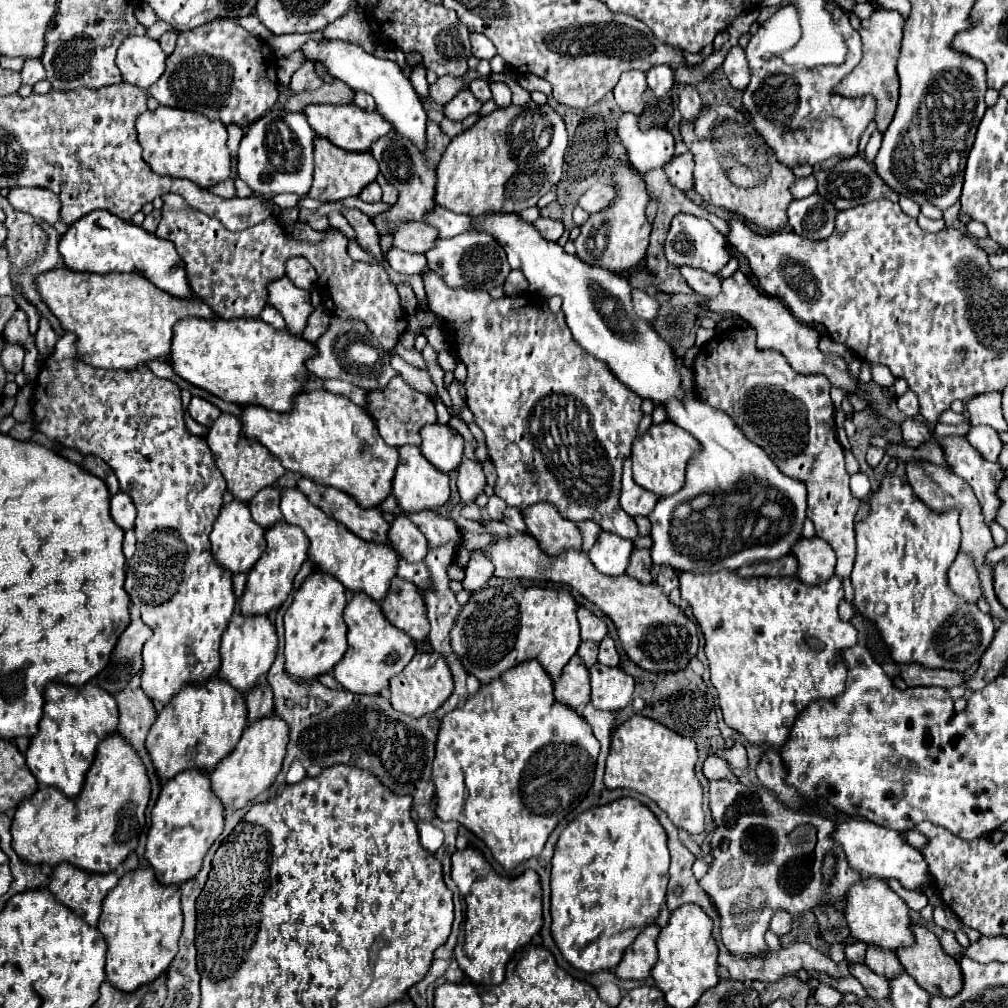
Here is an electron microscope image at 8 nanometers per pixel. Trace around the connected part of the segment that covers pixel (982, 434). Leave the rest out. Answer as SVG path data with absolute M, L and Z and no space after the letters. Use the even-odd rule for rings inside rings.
M970 428L968 436L970 444L974 444L974 448L990 462L998 462L998 454L1002 450L1002 440L998 438L998 432L994 432L992 428Z

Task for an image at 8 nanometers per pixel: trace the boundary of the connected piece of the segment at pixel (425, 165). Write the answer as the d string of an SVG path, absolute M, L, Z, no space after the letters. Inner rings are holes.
M432 120L426 122L426 138L428 138L428 150L418 150L414 146L414 142L406 140L404 136L398 136L396 132L392 132L390 136L384 136L382 140L378 140L378 144L374 144L372 148L372 156L378 160L380 170L384 176L388 176L390 184L396 186L398 190L398 200L396 204L392 204L386 212L378 212L372 216L372 224L378 230L380 236L380 248L382 252L388 252L394 248L394 240L392 234L386 234L386 224L390 222L424 222L424 216L428 212L432 212L436 208L434 204L434 184L436 184L436 162L440 160L442 152L446 150L444 144L448 144L448 136L440 130L440 126Z

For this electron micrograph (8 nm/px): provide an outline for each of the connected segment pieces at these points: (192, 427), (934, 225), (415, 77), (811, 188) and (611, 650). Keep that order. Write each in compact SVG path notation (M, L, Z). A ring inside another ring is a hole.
M184 408L184 417L186 420L186 425L188 426L188 430L190 430L192 434L206 438L208 429L202 425L199 425L197 422L194 422L189 415L187 408Z
M924 214L918 216L918 224L920 224L920 228L922 228L924 232L938 232L938 230L944 228L944 220L930 220L930 218L926 218Z
M416 66L416 68L412 68L412 78L410 78L410 82L412 82L412 86L414 86L414 90L418 92L418 96L420 98L428 98L428 82L426 82L426 70L424 70L424 66Z
M806 176L806 178L796 178L790 186L790 192L794 198L806 198L810 194L816 192L816 178L814 176Z
M606 636L602 642L600 642L600 654L598 654L598 662L604 664L604 666L618 666L618 650L616 650L616 644L610 636Z

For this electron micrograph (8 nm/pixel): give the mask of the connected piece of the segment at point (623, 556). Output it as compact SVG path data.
M602 530L596 544L588 552L588 556L598 572L606 576L620 576L626 572L626 564L632 550L634 550L632 540L626 540L616 536L614 532Z

